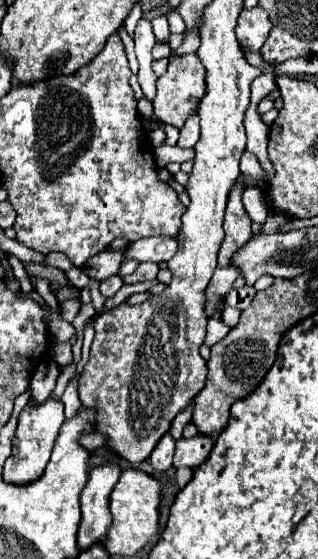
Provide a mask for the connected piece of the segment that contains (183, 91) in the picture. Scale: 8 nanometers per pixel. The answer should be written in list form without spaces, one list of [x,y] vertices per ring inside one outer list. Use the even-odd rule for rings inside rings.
[[[171,54],[167,72],[157,78],[157,96],[153,100],[155,116],[165,124],[181,128],[187,116],[195,110],[197,100],[201,100],[203,92],[205,92],[205,68],[199,56],[197,54],[183,54],[183,56]]]

